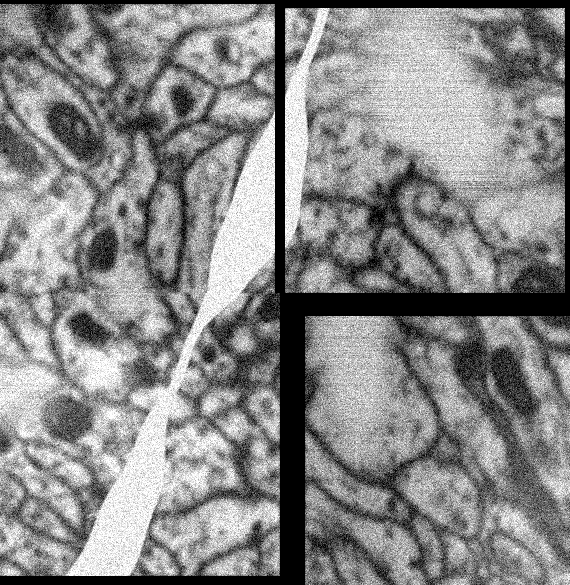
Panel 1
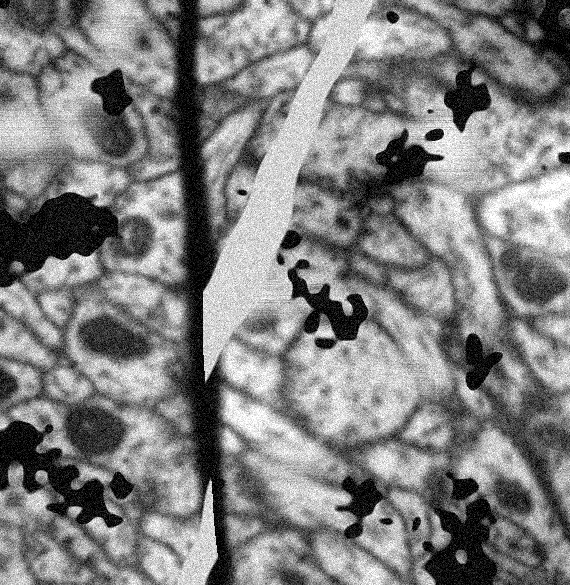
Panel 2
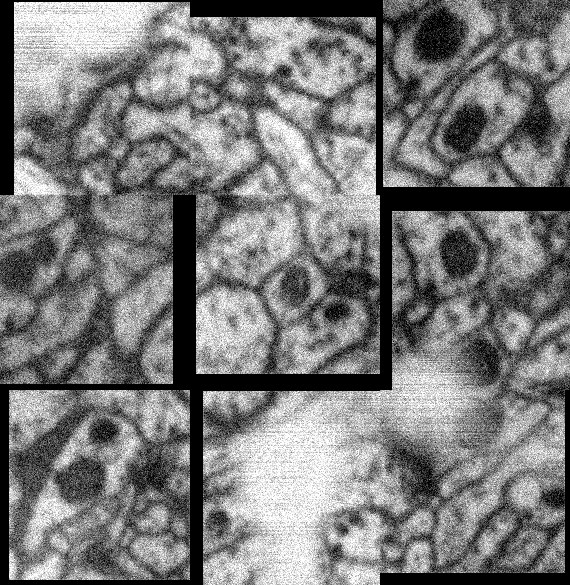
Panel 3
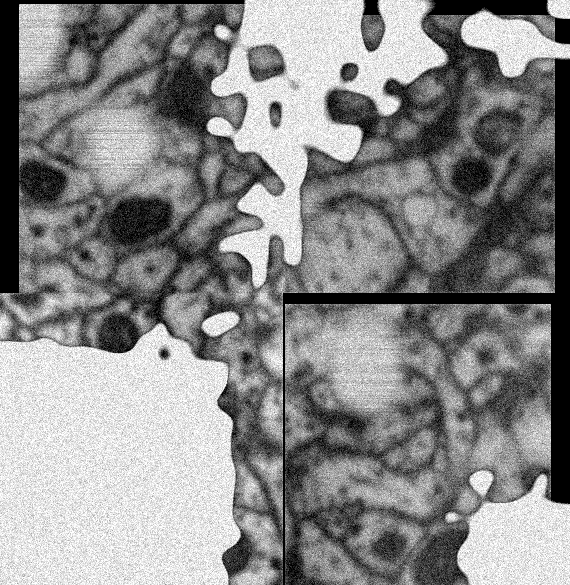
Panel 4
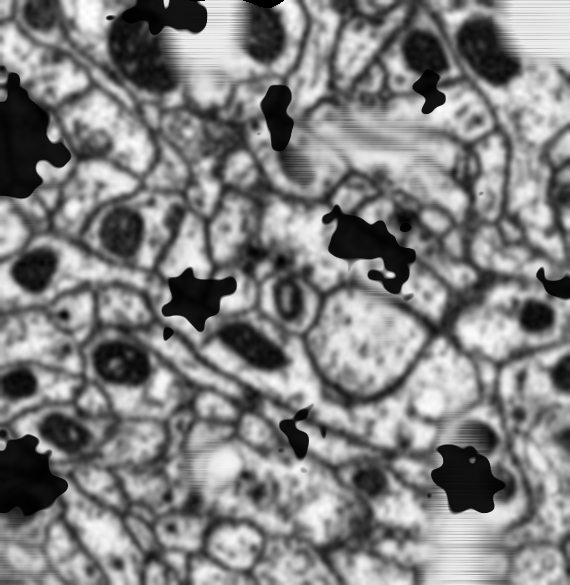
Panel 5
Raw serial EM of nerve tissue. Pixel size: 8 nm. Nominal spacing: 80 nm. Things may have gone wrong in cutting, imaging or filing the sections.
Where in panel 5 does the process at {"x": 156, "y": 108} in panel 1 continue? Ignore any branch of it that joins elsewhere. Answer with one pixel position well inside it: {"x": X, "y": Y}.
{"x": 205, "y": 91}

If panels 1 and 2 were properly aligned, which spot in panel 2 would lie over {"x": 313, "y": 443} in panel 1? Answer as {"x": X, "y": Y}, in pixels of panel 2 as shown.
{"x": 277, "y": 423}

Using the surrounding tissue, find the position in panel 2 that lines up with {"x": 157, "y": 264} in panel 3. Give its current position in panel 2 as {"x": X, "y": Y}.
{"x": 399, "y": 277}

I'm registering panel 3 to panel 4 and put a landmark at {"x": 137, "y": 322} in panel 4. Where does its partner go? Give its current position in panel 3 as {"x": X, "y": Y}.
{"x": 440, "y": 268}

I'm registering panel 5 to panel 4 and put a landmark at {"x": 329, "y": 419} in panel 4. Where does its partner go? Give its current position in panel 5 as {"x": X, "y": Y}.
{"x": 356, "y": 182}

